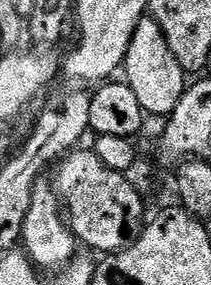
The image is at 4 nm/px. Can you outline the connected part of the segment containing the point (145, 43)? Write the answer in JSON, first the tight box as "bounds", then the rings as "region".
{"bounds":[123,16,187,116],"region":[[[151,16],[141,18],[131,36],[131,44],[127,48],[123,67],[123,78],[131,88],[131,92],[135,92],[142,110],[149,116],[172,114],[185,94],[187,72],[181,67],[179,60],[175,60],[175,52],[171,52],[171,44],[167,44],[163,28],[159,28],[159,24]]]}

